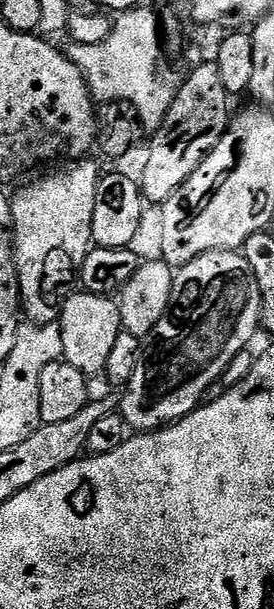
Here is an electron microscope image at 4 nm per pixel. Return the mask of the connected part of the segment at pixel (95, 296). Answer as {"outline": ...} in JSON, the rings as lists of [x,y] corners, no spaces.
{"outline":[[[71,292],[62,304],[60,324],[62,326],[62,356],[65,361],[72,363],[72,367],[76,367],[87,375],[101,374],[108,363],[112,343],[116,343],[118,334],[123,332],[122,316],[118,310],[117,300],[100,293]]]}

